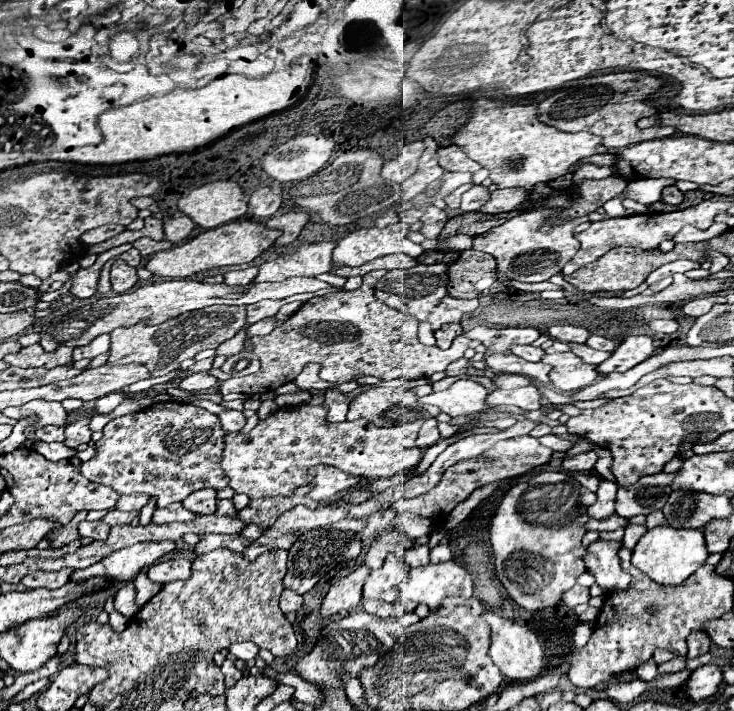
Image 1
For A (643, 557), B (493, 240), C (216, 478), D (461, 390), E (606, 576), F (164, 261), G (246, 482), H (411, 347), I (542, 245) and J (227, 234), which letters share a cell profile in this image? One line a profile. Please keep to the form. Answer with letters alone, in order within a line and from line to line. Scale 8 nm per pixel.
A
B I
C
D
E
F J
G
H

